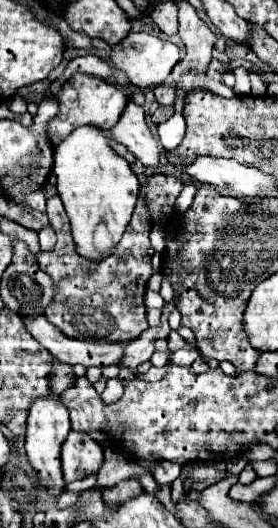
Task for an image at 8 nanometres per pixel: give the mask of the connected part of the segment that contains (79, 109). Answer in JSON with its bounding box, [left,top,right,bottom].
[47,74,127,146]

